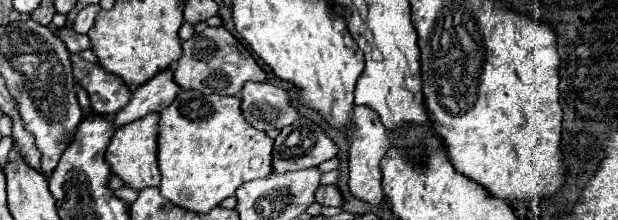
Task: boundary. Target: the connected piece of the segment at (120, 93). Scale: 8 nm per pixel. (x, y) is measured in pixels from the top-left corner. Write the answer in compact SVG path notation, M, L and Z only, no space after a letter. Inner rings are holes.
M71 56L75 80L89 92L91 108L97 114L113 116L129 104L133 90L115 74L97 64L85 62L81 56Z

